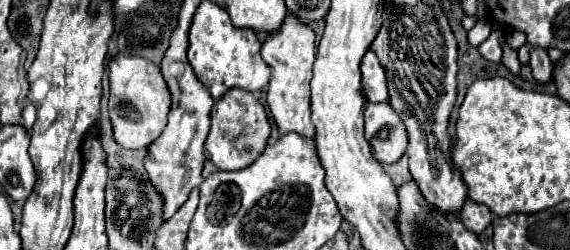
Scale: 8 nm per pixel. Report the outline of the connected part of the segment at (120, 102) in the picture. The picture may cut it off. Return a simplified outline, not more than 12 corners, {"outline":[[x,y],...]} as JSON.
{"outline":[[134,55],[110,61],[110,119],[124,149],[166,127],[170,89]]}

